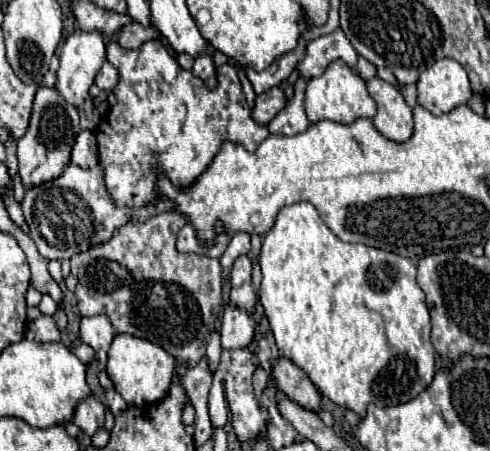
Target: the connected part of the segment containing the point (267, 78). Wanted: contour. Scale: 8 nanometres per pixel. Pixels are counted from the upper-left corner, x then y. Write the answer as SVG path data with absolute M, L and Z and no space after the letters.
M300 39L300 45L292 53L286 53L284 57L280 57L276 63L272 63L262 73L258 73L250 67L242 67L242 65L238 65L238 67L222 65L218 69L218 85L214 89L210 89L200 77L192 75L192 71L184 71L176 63L176 59L170 57L170 53L166 51L166 47L160 41L146 41L142 47L138 47L134 51L122 49L116 41L108 41L106 43L106 59L118 69L118 75L120 75L118 87L114 89L118 103L112 107L110 115L106 117L106 127L96 129L96 137L98 137L99 162L106 169L104 183L106 183L110 197L114 199L114 203L132 207L132 211L134 211L132 221L146 221L152 215L174 209L174 205L170 201L156 201L154 205L148 205L152 201L152 189L154 189L154 181L156 181L156 177L150 177L152 153L160 155L160 163L162 163L166 175L172 179L172 183L178 187L184 187L184 185L190 185L210 165L210 161L214 159L214 153L220 149L220 145L224 141L234 141L250 153L254 149L258 149L258 145L270 135L270 131L266 125L258 125L252 119L252 113L246 105L242 85L238 79L238 69L246 71L246 77L252 83L256 93L264 93L266 89L278 87L284 79L288 79L288 75L292 73L296 63L302 61L302 57L304 57L304 41Z

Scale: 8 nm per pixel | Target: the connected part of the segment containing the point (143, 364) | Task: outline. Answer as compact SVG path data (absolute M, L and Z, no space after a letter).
M124 333L116 335L112 341L112 347L108 351L106 373L128 405L144 407L148 403L156 403L162 397L166 397L174 375L174 365L176 365L174 357L170 357L170 353L166 353L166 349L162 349L160 345Z

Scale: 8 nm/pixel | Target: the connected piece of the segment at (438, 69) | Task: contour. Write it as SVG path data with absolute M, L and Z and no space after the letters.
M440 59L432 67L428 67L424 73L420 73L420 79L418 79L418 103L422 107L426 107L434 115L450 113L454 107L468 103L470 97L472 97L472 89L470 89L466 71L454 59Z

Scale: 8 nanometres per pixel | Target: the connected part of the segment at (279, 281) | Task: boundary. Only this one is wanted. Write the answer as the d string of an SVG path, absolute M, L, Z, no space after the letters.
M302 201L302 203L288 205L278 213L276 225L266 233L266 237L262 241L260 267L262 267L262 275L264 275L262 287L260 287L260 301L262 301L262 307L264 307L266 317L270 321L276 345L278 345L278 349L280 349L280 353L284 357L294 361L310 377L310 381L316 385L316 389L324 397L328 397L330 401L334 401L340 407L352 409L360 417L364 417L366 407L370 403L374 403L378 407L400 405L400 403L406 403L406 401L412 401L414 397L418 397L418 393L422 393L422 389L426 389L432 383L432 379L436 375L436 361L434 361L434 347L430 343L430 313L428 313L428 307L426 307L426 301L424 301L424 293L416 285L416 265L410 259L400 257L400 255L390 253L390 251L366 247L362 243L344 243L344 241L340 241L324 225L318 211L314 209L314 205L308 203L308 201Z

